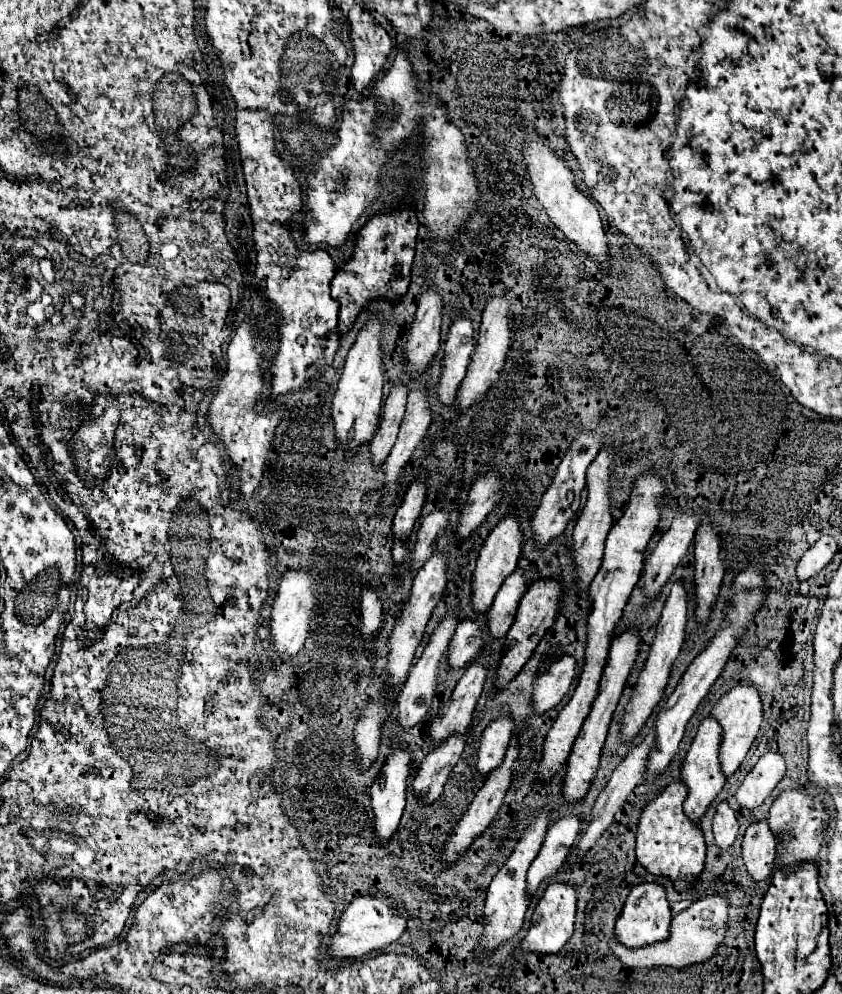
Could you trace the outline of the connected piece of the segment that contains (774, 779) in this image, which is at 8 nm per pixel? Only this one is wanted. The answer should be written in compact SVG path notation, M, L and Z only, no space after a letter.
M766 753L758 759L754 769L746 775L736 791L736 801L744 809L756 809L764 803L774 787L782 781L786 773L786 763L778 753Z

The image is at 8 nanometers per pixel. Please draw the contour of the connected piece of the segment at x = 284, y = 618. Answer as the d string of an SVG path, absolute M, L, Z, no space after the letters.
M288 571L278 587L276 599L272 603L272 617L270 617L270 643L276 651L278 657L292 657L296 655L304 639L308 637L310 631L310 619L312 619L312 609L316 605L316 595L314 595L314 579L306 571Z

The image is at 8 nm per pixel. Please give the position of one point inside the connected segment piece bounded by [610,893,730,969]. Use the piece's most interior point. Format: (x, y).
(696, 933)

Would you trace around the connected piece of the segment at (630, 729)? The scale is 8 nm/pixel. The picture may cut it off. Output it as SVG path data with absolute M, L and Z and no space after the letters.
M680 581L672 583L672 591L670 591L670 597L664 605L664 611L662 611L662 617L656 625L656 637L654 637L654 643L652 643L652 649L648 653L648 659L640 671L640 677L634 685L634 693L624 709L624 715L622 715L622 729L620 729L620 739L624 743L632 741L640 729L644 727L646 719L650 717L652 709L658 705L658 701L662 699L662 693L666 689L666 683L668 683L668 677L670 677L670 669L672 669L672 663L676 661L678 653L680 653L680 647L684 643L684 627L686 627L686 591L684 591L684 585Z

